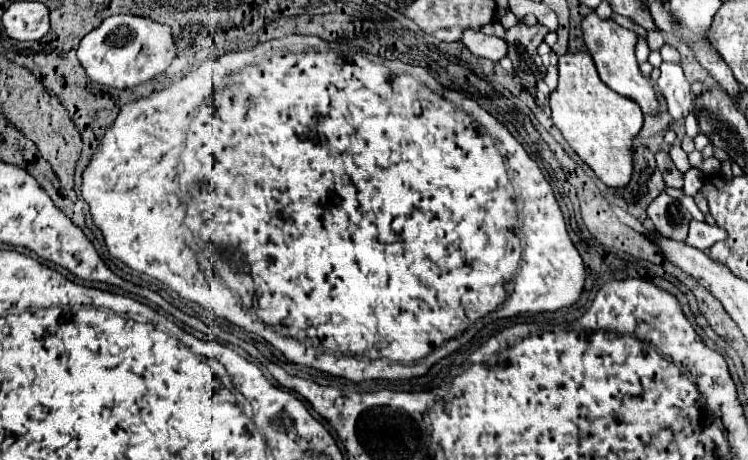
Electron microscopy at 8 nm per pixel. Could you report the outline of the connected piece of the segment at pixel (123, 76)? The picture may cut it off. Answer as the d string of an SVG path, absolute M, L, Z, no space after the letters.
M119 14L105 18L101 26L83 36L77 48L77 58L93 82L111 88L133 88L167 70L175 50L177 48L167 26L161 26L149 18Z

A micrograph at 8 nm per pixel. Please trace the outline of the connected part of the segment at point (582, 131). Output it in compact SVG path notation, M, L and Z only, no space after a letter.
M587 52L563 54L559 58L559 86L551 94L553 122L577 156L607 186L625 186L631 174L631 140L643 126L643 112L627 96L619 96L601 82Z

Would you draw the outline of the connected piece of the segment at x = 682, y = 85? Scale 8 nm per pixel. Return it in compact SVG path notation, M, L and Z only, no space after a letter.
M661 64L661 76L657 80L657 88L663 94L667 102L667 112L673 120L679 120L681 116L687 116L689 108L693 106L691 96L691 84L687 82L681 66L677 64Z

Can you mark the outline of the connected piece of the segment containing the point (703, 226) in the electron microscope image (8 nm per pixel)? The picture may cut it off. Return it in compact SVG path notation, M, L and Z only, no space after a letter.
M691 220L689 224L689 236L687 236L687 244L699 248L699 250L709 250L711 244L719 242L725 238L725 230L721 230L719 226L709 226L707 222L699 222L699 220Z

